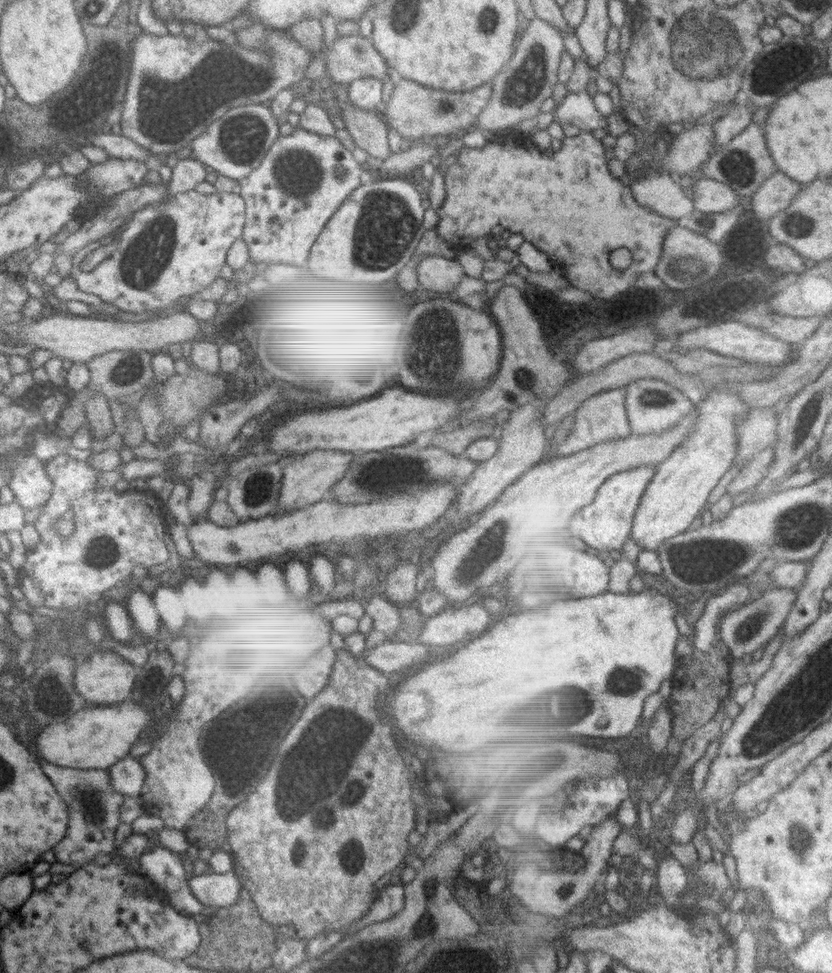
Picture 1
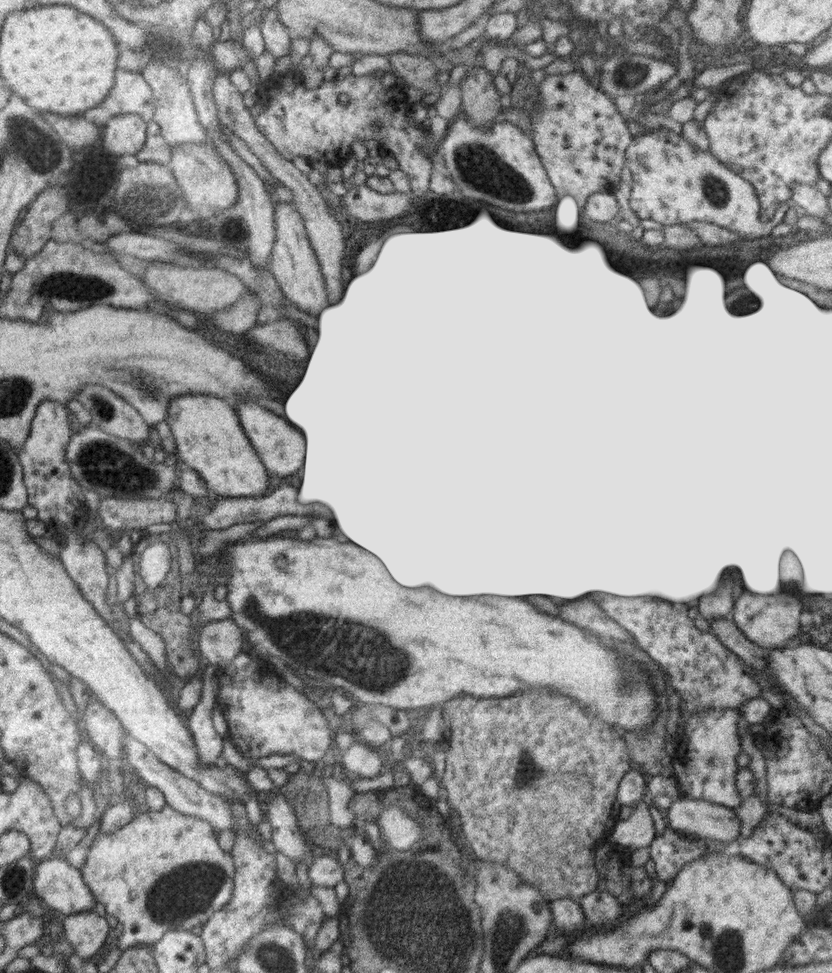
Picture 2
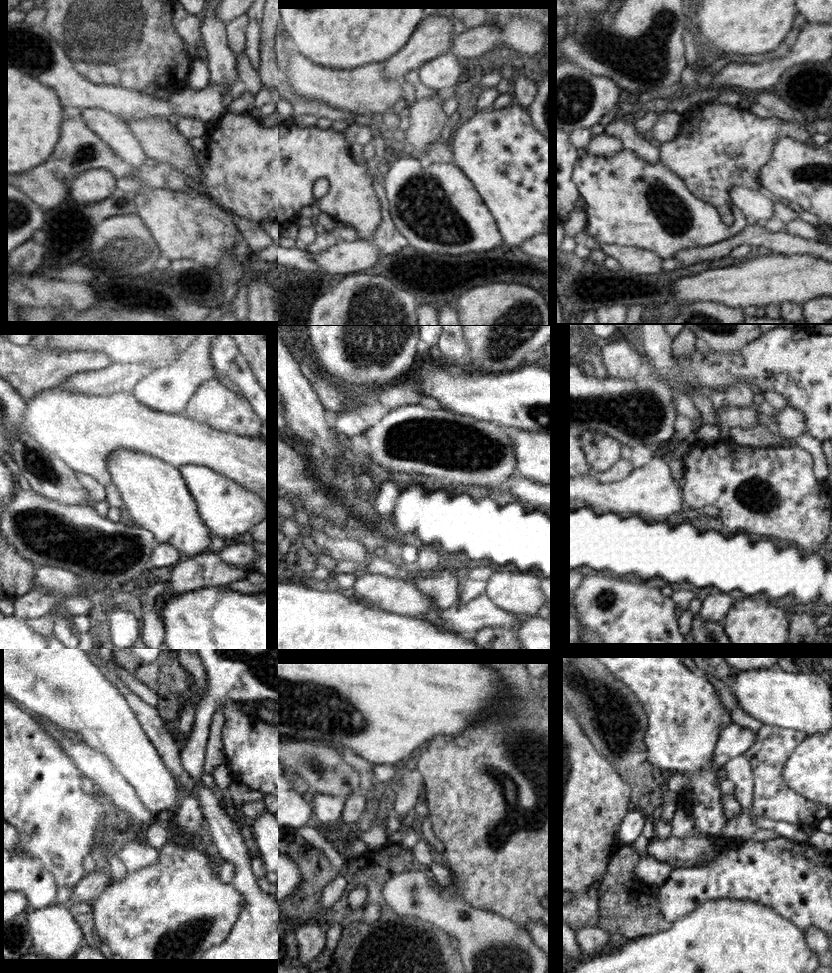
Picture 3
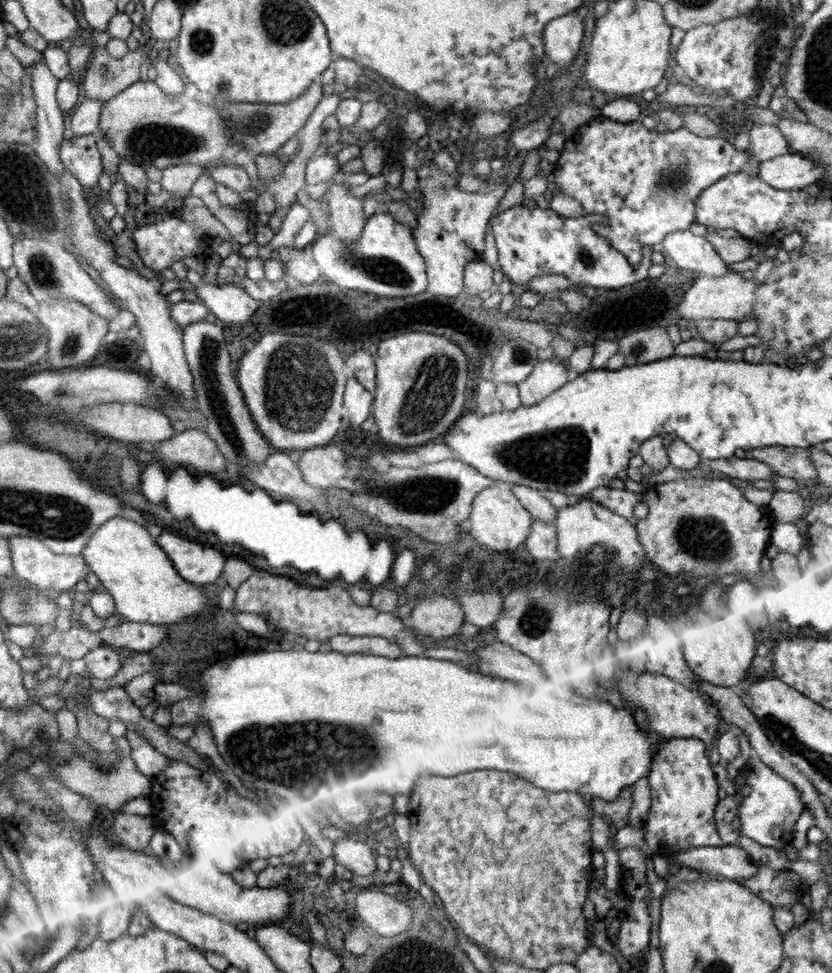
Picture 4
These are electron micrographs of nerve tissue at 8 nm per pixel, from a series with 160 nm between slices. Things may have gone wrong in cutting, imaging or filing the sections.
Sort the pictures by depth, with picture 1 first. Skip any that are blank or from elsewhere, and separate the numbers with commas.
1, 3, 2, 4

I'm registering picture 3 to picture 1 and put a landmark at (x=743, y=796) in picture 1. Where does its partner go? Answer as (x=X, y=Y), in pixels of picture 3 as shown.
(x=109, y=768)

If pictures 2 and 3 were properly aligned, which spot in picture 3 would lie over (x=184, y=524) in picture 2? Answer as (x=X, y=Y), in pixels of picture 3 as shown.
(x=147, y=590)

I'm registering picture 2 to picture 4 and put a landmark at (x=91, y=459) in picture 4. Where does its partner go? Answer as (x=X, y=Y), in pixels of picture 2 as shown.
(x=195, y=331)

